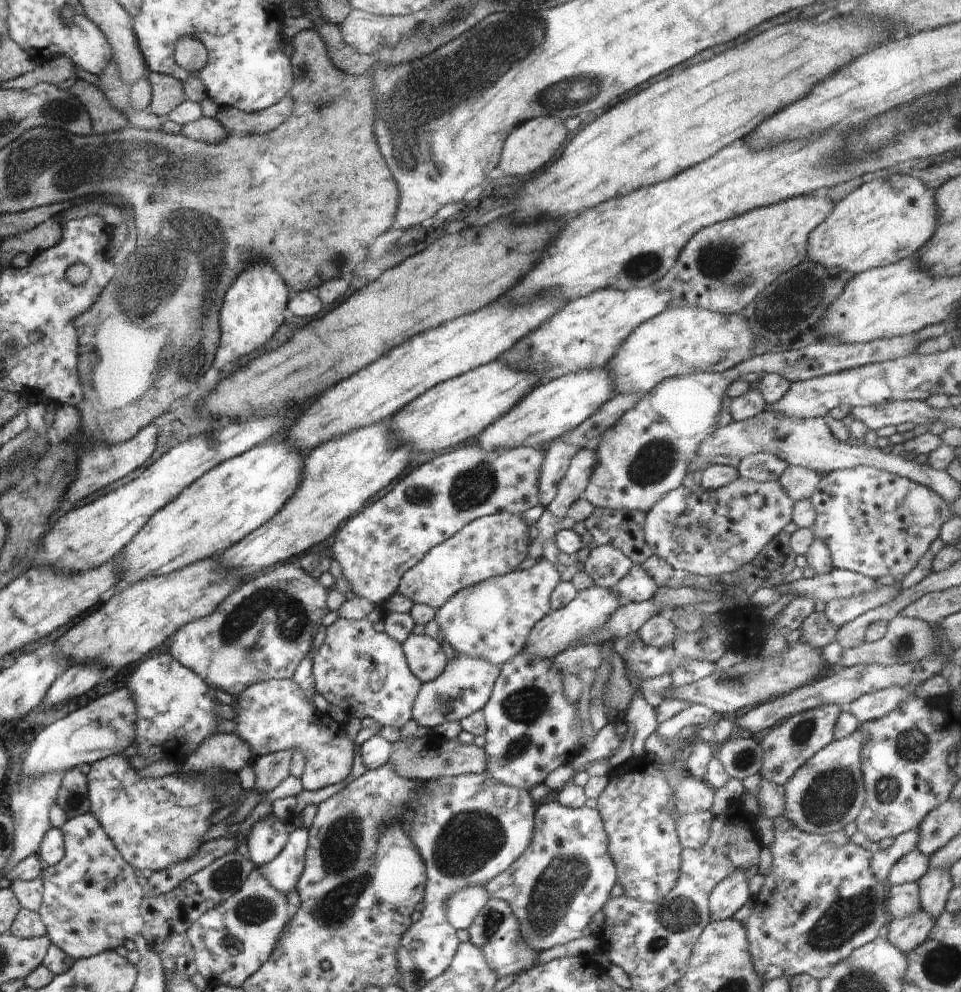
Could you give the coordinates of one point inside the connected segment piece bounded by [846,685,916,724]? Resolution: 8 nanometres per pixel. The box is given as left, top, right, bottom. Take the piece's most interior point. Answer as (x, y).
(871, 706)

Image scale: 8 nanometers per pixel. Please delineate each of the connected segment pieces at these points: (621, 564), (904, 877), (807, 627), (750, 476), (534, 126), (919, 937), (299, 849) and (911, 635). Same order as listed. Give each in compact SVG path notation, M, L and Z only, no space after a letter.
M612 545L593 548L585 563L585 570L596 585L612 589L635 565L620 549Z
M918 849L907 852L890 870L887 884L901 885L904 883L916 883L929 869L929 857Z
M814 611L801 624L801 642L810 643L815 649L828 646L836 640L838 629L824 612Z
M758 453L741 458L738 464L739 476L747 481L765 483L776 481L789 464L770 453Z
M554 116L533 118L520 124L504 141L502 160L500 160L502 172L508 176L528 176L528 174L542 170L556 156L556 152L560 150L566 136L568 136L568 132L566 132L564 121L561 118L554 118Z
M922 908L916 914L903 919L891 918L888 921L887 939L892 946L908 955L928 938L934 923L931 914Z
M304 826L294 829L287 836L282 852L258 870L270 881L270 884L281 893L295 888L298 877L305 865L306 849L309 845L309 832Z
M898 614L888 620L886 634L879 641L864 640L856 647L843 649L839 664L844 667L874 663L892 666L892 664L922 660L930 653L935 653L936 650L938 650L938 645L935 644L934 628L931 625L922 619Z

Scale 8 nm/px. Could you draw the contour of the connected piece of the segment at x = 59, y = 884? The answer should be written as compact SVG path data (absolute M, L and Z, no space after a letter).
M90 812L69 818L60 830L65 839L65 857L56 865L44 866L40 876L43 880L43 899L38 911L50 942L76 960L93 957L122 946L125 940L133 940L145 926L142 916L145 891L136 881L133 867L124 862L125 857L114 848L113 839Z

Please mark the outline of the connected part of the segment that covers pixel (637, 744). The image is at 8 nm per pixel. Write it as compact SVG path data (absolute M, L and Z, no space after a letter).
M638 692L634 694L630 701L629 709L626 710L624 720L629 727L636 728L636 733L632 740L633 757L640 759L642 750L644 750L644 741L650 734L656 732L659 726L656 719L656 707L649 705L644 697L640 696Z

